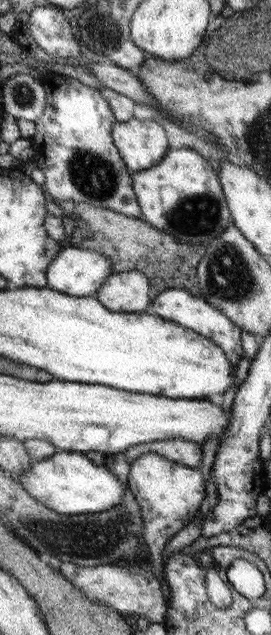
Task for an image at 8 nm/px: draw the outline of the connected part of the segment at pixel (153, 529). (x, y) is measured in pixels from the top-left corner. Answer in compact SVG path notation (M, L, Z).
M143 453L134 460L129 469L127 485L129 491L135 495L138 505L141 506L144 532L141 537L145 538L146 545L152 553L152 572L156 575L162 595L169 596L168 581L163 576L162 551L166 543L172 539L181 529L196 517L202 503L205 503L206 485L199 468L182 465L159 453Z

